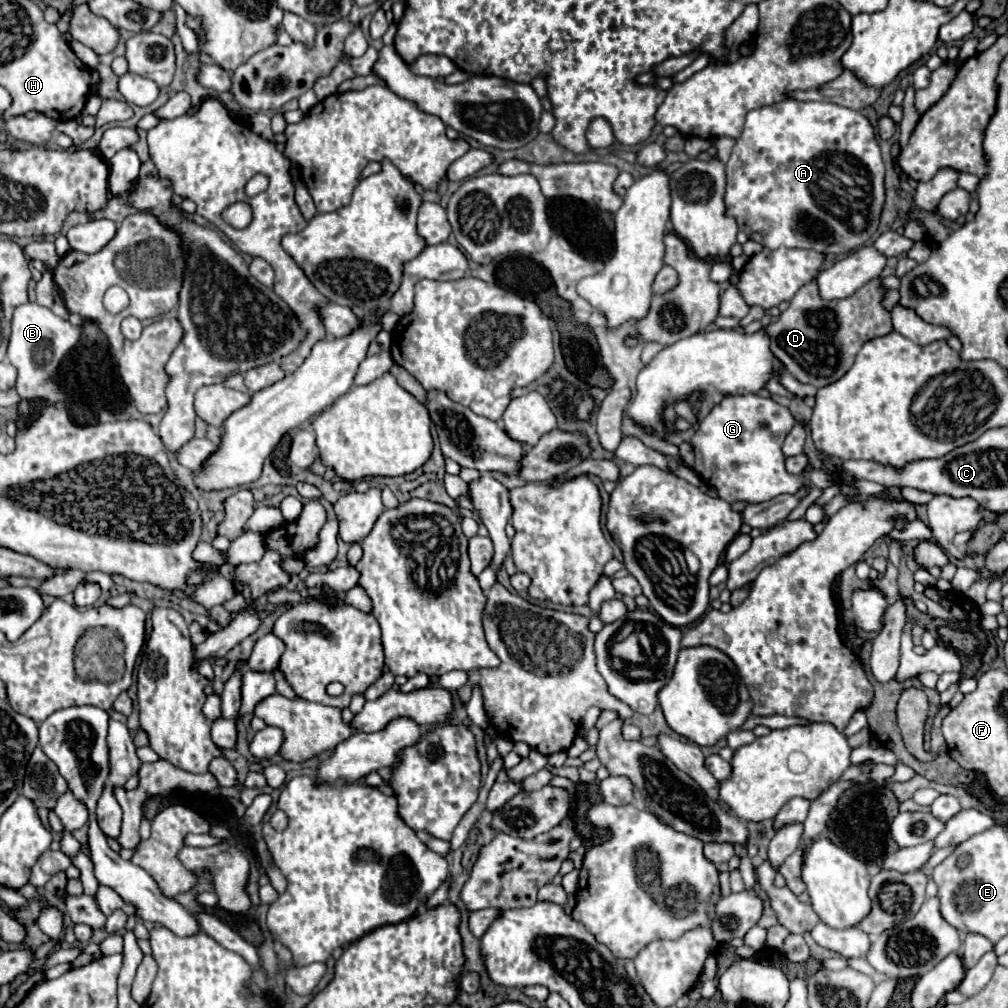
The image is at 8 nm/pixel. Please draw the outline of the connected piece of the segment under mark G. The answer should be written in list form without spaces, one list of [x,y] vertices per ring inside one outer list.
[[[752,393],[728,395],[708,413],[690,439],[696,457],[694,467],[716,489],[718,497],[728,503],[762,503],[780,493],[796,493],[804,479],[784,469],[784,455],[780,453],[780,445],[792,427],[792,413],[776,401]]]

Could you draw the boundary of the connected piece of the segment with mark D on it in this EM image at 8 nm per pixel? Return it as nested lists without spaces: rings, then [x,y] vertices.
[[[880,279],[868,281],[852,297],[840,301],[820,299],[814,281],[804,285],[790,301],[790,307],[780,313],[778,321],[762,317],[762,329],[770,337],[772,355],[800,383],[810,383],[820,389],[838,381],[852,367],[856,353],[866,341],[892,331],[890,313],[882,307],[882,295]]]

